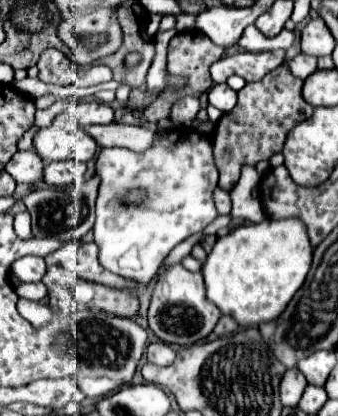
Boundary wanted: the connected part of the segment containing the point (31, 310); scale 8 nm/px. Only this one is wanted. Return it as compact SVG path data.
M19 297L19 303L17 303L17 309L19 313L31 321L35 327L47 323L53 319L53 311L49 309L49 305L41 303L41 301L31 301L31 299L25 299L25 297Z

